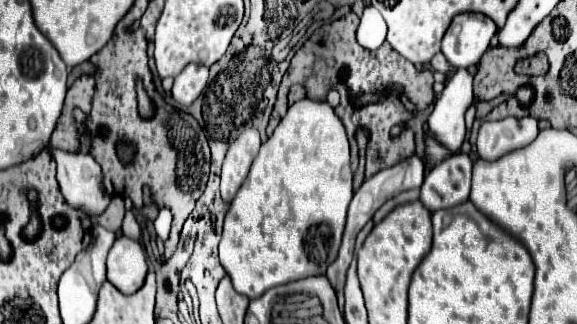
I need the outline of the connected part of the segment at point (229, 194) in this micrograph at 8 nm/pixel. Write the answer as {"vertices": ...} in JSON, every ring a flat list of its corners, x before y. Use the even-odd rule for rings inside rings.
{"vertices":[[248,125,244,126,238,137,231,142,221,170,221,198,225,202,231,202,235,198,239,186,247,178,247,172,259,152,259,146,259,132]]}

